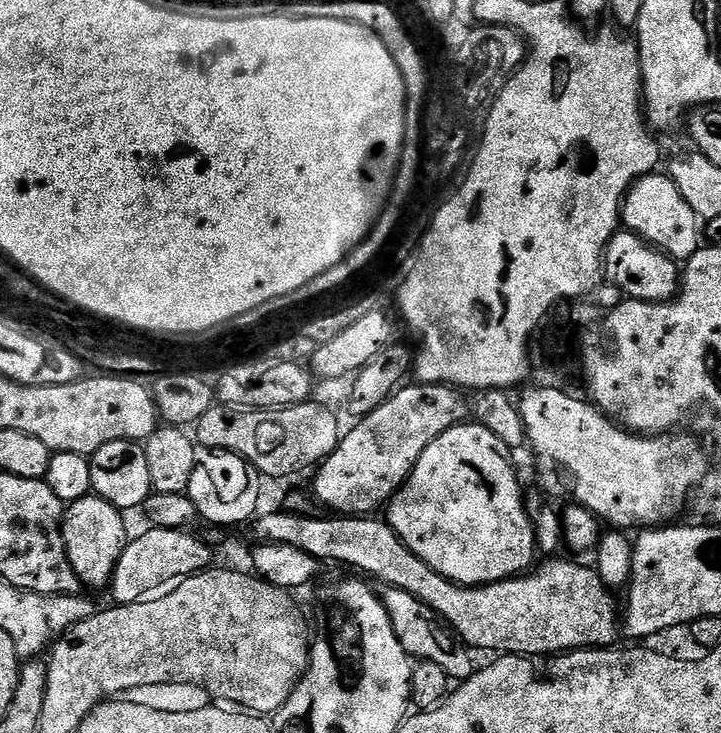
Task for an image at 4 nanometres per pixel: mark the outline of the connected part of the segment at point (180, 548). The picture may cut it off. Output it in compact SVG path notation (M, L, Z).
M149 527L148 532L144 532L140 537L129 539L128 544L122 550L122 558L118 558L118 566L112 575L110 585L110 593L117 605L122 604L137 604L139 600L151 597L153 594L159 593L159 588L166 583L170 576L168 570L174 570L175 579L183 579L189 574L197 572L207 572L214 564L214 552L210 550L196 536L191 536L188 530L181 529L162 529Z

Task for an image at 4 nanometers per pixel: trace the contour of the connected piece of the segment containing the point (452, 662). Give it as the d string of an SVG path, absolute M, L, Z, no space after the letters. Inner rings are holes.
M383 587L378 595L391 620L395 636L409 656L422 662L430 661L442 666L445 674L454 682L463 682L472 676L476 665L469 656L471 653L437 620L432 608L426 606L416 596L397 588Z

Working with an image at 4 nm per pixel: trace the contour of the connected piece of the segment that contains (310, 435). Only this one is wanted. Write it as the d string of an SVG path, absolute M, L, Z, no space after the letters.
M309 402L306 404L295 404L289 408L241 408L239 406L214 406L210 410L206 410L206 414L202 414L202 418L194 426L194 440L201 449L211 450L214 452L233 452L238 454L244 461L257 472L260 473L261 477L268 478L268 476L292 476L295 472L304 472L307 468L315 469L317 466L324 463L324 459L331 454L331 452L339 446L342 439L342 427L336 421L336 416L327 408L324 404L316 404L317 402Z

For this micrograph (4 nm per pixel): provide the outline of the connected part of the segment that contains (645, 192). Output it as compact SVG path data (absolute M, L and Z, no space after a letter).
M653 174L641 176L625 196L622 205L622 224L629 232L636 233L642 240L657 247L677 262L688 261L702 247L700 227L702 221L696 212L682 198L671 175Z

